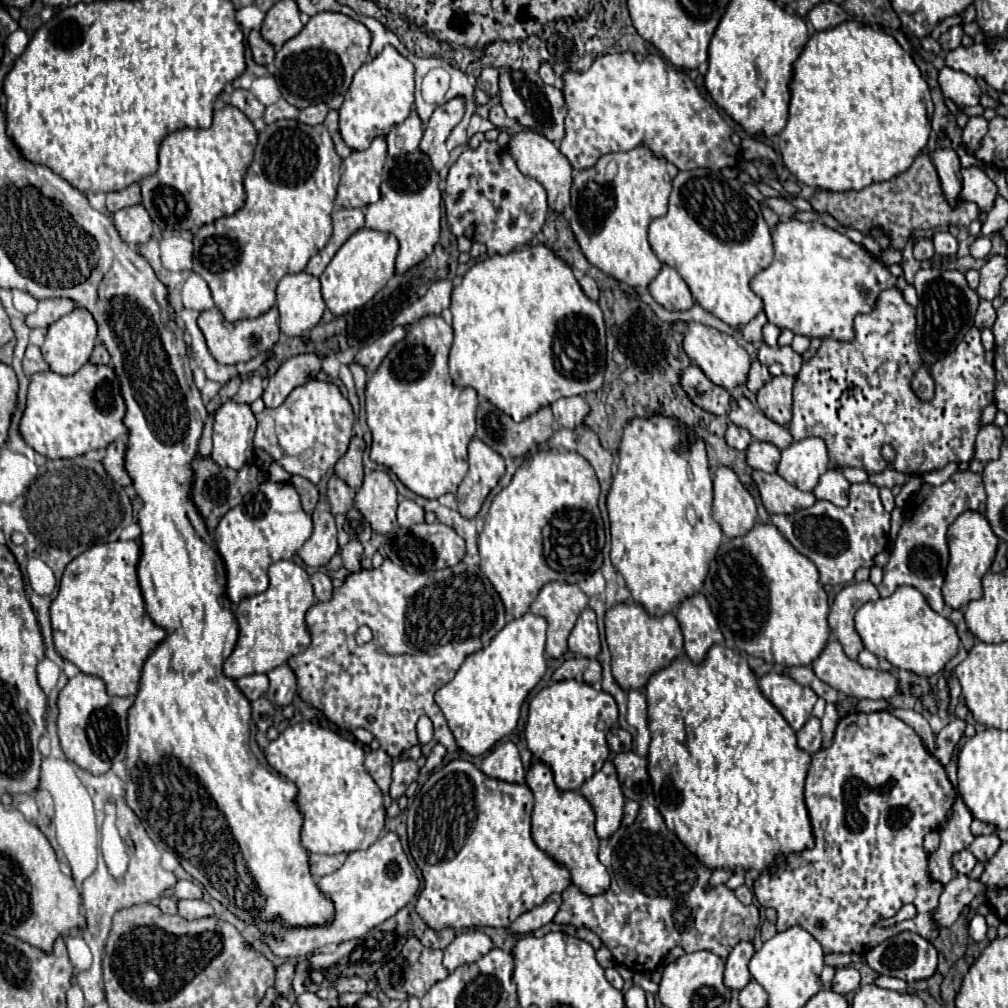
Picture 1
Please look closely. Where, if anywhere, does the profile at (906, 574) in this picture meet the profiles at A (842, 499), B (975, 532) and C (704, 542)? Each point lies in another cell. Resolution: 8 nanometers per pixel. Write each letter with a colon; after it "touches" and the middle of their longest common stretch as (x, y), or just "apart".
A: apart
B: touches (948, 551)
C: apart

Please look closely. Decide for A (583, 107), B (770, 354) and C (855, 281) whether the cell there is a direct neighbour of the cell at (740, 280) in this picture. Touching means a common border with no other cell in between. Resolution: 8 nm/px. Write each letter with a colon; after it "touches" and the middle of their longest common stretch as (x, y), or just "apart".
A: touches (701, 168)
B: apart
C: touches (760, 271)

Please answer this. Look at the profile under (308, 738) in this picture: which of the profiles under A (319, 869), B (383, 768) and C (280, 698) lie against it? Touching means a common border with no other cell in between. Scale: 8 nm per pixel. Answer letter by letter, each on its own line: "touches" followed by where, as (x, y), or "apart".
A: touches (327, 853)
B: touches (373, 779)
C: apart

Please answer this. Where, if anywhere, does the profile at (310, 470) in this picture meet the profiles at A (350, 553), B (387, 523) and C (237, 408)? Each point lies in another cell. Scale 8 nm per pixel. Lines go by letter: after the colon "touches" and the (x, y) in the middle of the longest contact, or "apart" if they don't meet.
A: apart
B: apart
C: touches (253, 432)

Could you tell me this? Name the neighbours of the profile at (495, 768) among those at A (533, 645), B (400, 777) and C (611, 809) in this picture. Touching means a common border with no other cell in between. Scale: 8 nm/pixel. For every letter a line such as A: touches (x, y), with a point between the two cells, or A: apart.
A: touches (491, 748)
B: apart
C: apart

